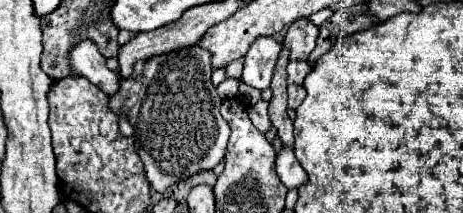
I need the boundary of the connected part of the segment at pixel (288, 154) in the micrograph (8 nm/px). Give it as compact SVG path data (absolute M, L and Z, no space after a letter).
M282 148L282 152L276 156L276 172L288 190L292 190L292 188L298 190L300 186L306 184L306 172L300 166L300 162L296 160L292 150Z

